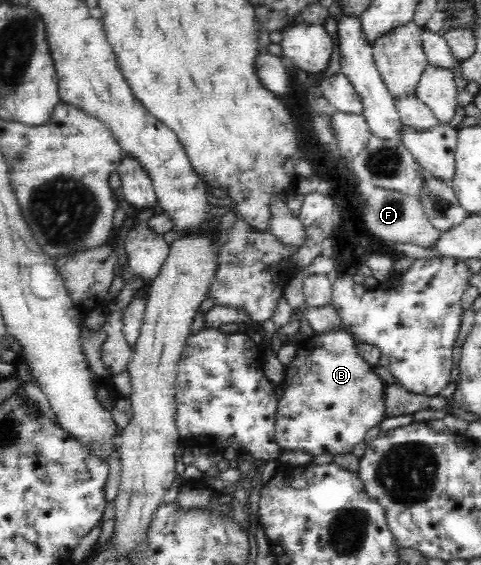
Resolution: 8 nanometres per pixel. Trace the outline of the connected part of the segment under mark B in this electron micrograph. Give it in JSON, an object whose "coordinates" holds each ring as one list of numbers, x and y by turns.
{"coordinates":[[343,330,320,333,297,344,295,360,285,372,285,394,278,403,275,443,281,450,342,455,351,453,365,433,385,418,383,380,357,354,353,338]]}

